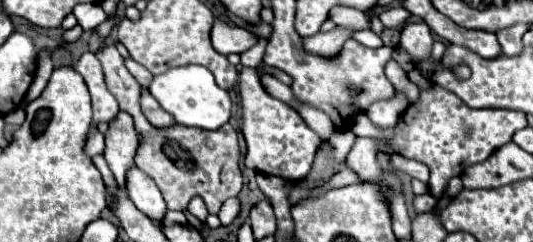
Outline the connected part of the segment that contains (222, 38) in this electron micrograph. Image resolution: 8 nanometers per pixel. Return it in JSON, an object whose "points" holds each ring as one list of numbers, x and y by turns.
{"points":[[215,18,213,30,211,30,211,42,213,42,213,48,217,52,227,56,227,54,243,54,243,52,247,52,251,46,255,46,257,38,247,28,233,26,223,18]]}

